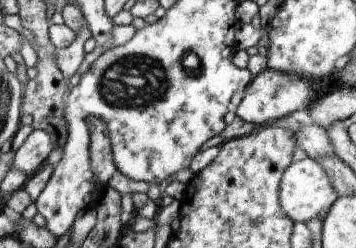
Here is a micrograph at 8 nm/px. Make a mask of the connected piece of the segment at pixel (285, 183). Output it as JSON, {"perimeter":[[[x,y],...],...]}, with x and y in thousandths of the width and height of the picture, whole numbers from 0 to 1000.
{"perimeter":[[[857,637],[823,653],[798,694],[784,746],[784,810],[795,827],[795,851],[829,895],[860,895],[885,875],[913,875],[935,819],[952,802],[930,714],[913,698],[913,673],[879,637]]]}

